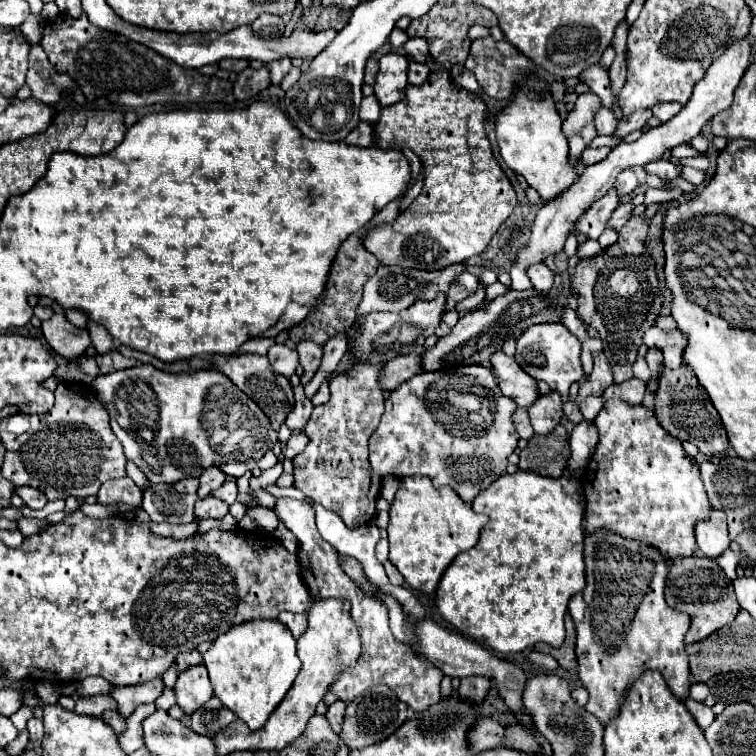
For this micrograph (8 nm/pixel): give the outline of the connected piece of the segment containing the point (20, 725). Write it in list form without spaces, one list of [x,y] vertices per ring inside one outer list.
[[[20,707],[12,717],[10,717],[10,721],[14,723],[14,727],[18,729],[18,731],[24,731],[26,729],[26,723],[28,723],[28,719],[32,719],[32,709],[28,709],[28,707]]]

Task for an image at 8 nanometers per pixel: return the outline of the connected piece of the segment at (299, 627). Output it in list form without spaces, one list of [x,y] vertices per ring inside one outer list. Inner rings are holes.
[[[308,611],[306,613],[280,613],[278,621],[284,623],[292,631],[292,635],[298,639],[308,627]]]

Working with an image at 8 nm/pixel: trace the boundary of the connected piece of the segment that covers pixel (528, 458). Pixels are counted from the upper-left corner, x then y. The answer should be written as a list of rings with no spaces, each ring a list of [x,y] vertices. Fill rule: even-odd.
[[[558,425],[554,431],[550,431],[546,437],[544,435],[534,435],[530,443],[520,451],[520,461],[518,461],[518,471],[532,471],[542,477],[562,477],[564,473],[564,461],[568,461],[568,437],[566,429]]]

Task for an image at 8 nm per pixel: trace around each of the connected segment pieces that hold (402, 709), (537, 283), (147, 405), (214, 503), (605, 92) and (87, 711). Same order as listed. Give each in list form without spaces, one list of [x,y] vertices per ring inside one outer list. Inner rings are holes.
[[[376,685],[348,703],[340,739],[348,749],[362,749],[362,747],[380,743],[386,737],[390,737],[392,733],[396,733],[404,725],[406,719],[408,719],[408,707],[392,693],[392,689],[388,689],[384,685]]]
[[[544,263],[530,265],[526,273],[528,273],[528,277],[530,277],[530,281],[532,281],[532,285],[534,285],[536,291],[550,291],[550,287],[554,283],[552,281],[554,279],[554,273]]]
[[[136,365],[120,373],[96,377],[92,381],[92,389],[98,401],[110,413],[112,431],[124,447],[126,459],[134,461],[152,483],[174,483],[184,477],[200,477],[200,473],[212,465],[222,469],[228,477],[238,479],[246,471],[252,471],[256,467],[270,469],[278,461],[274,455],[278,433],[272,429],[266,413],[216,369],[202,369],[192,375],[172,375],[152,365]]]
[[[206,497],[196,501],[196,517],[222,519],[226,513],[228,513],[228,505],[216,497]]]
[[[600,63],[590,65],[588,69],[584,69],[584,73],[580,73],[580,81],[586,83],[602,99],[604,107],[612,109],[614,95],[610,91],[610,79],[608,79],[608,69],[606,67],[602,67]]]
[[[94,695],[94,697],[84,697],[84,699],[78,699],[76,703],[76,713],[78,715],[90,715],[90,717],[102,717],[104,711],[118,711],[118,703],[112,701],[112,697],[108,695]]]

